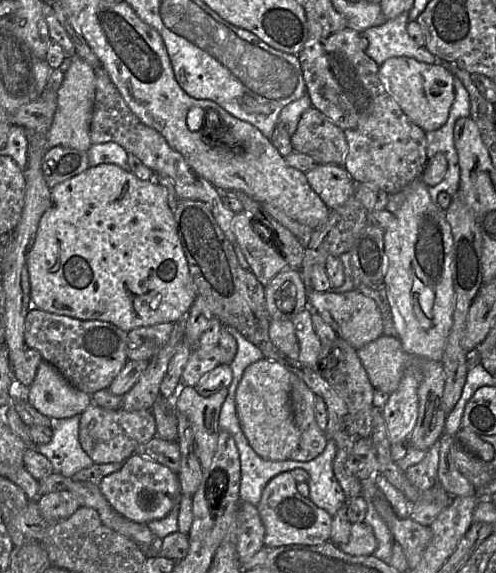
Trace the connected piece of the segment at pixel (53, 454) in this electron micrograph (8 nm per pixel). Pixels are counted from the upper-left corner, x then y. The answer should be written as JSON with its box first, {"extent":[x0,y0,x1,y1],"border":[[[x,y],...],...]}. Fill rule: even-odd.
{"extent":[36,415,118,478],"border":[[[80,415],[64,419],[52,419],[54,421],[52,438],[49,443],[36,446],[39,453],[44,455],[52,464],[54,472],[71,478],[75,473],[90,467],[92,464],[98,466],[114,466],[118,463],[98,464],[85,453],[79,441]]]}

